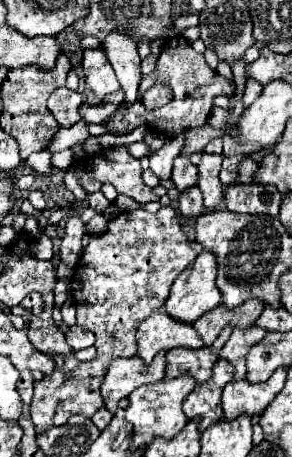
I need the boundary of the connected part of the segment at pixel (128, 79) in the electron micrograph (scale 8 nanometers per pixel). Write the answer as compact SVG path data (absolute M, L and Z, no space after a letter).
M110 33L104 39L102 47L108 55L108 61L112 63L114 71L116 71L120 87L126 93L126 101L118 107L122 111L136 101L138 83L142 79L138 47L136 47L136 41L132 41L132 37L128 37L128 33Z

